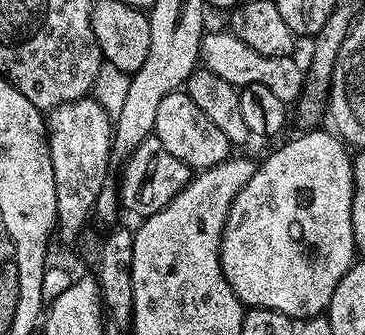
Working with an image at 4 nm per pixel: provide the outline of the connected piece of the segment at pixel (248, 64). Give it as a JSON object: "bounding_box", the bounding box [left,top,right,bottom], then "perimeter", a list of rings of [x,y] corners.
{"bounding_box":[201,28,305,104],"perimeter":[[[227,28],[217,31],[216,34],[207,32],[203,35],[201,62],[204,67],[238,88],[249,84],[265,84],[265,88],[271,89],[281,101],[288,104],[298,103],[299,97],[303,94],[305,70],[302,65],[299,67],[297,59],[298,57],[289,54],[261,56],[261,52],[253,52],[249,44],[245,44]]]}

